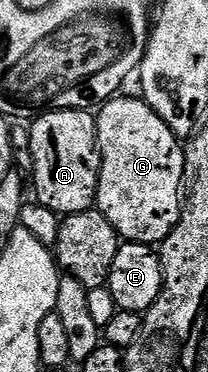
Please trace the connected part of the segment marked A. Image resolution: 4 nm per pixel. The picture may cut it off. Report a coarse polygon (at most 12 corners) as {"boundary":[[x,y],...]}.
{"boundary":[[97,117],[28,125],[36,203],[64,218],[97,203]]}

